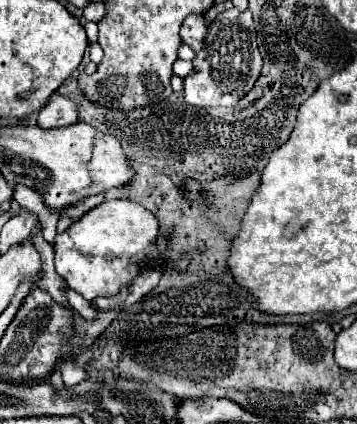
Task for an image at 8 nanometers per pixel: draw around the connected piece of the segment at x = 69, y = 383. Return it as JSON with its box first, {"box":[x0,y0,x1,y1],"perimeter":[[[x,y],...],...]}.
{"box":[60,359,86,389],"perimeter":[[[68,359],[66,363],[60,363],[60,373],[62,373],[66,389],[72,389],[72,387],[76,387],[78,383],[82,383],[86,379],[86,371],[76,367],[74,359]]]}

